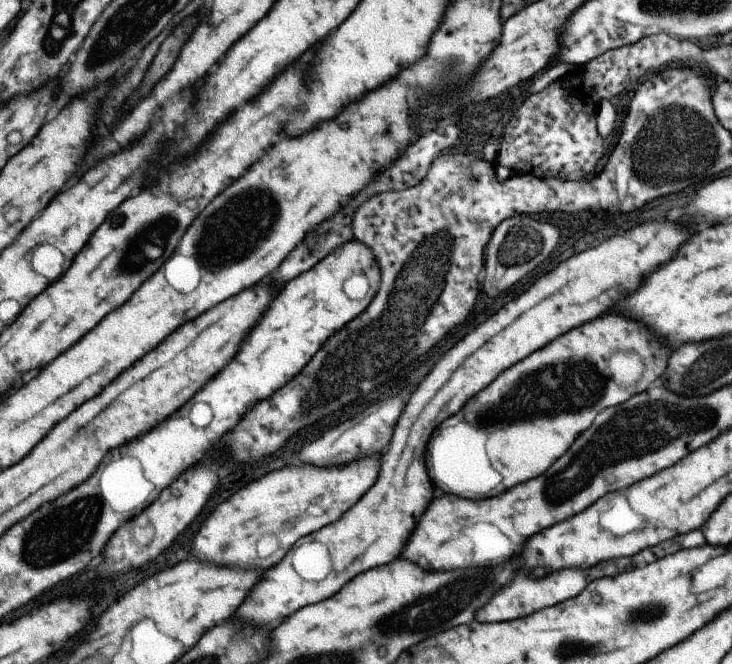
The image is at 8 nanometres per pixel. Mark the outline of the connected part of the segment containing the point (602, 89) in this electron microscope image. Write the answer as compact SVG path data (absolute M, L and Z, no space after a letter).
M659 33L603 52L577 66L573 72L529 95L517 107L517 112L503 130L503 148L499 146L499 152L495 158L491 158L495 176L501 182L521 174L533 174L542 179L585 180L595 172L595 166L603 156L603 142L595 124L599 100L621 94L647 70L657 73L663 64L683 60L703 62L703 52L690 40L679 40Z

